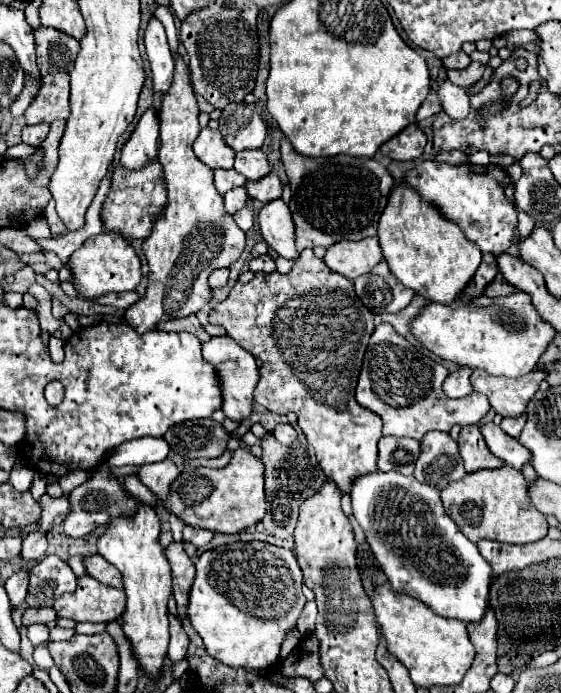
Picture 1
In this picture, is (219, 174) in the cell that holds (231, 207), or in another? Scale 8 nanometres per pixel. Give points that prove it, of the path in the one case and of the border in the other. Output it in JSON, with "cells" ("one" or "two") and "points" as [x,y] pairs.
{"cells":"two","points":[[223,196],[228,191],[231,191],[236,187],[241,187],[242,185],[246,184]]}

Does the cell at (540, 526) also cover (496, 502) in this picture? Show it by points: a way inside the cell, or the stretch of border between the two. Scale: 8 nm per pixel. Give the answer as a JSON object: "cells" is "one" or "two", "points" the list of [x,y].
{"cells":"one","points":[[500,512]]}

